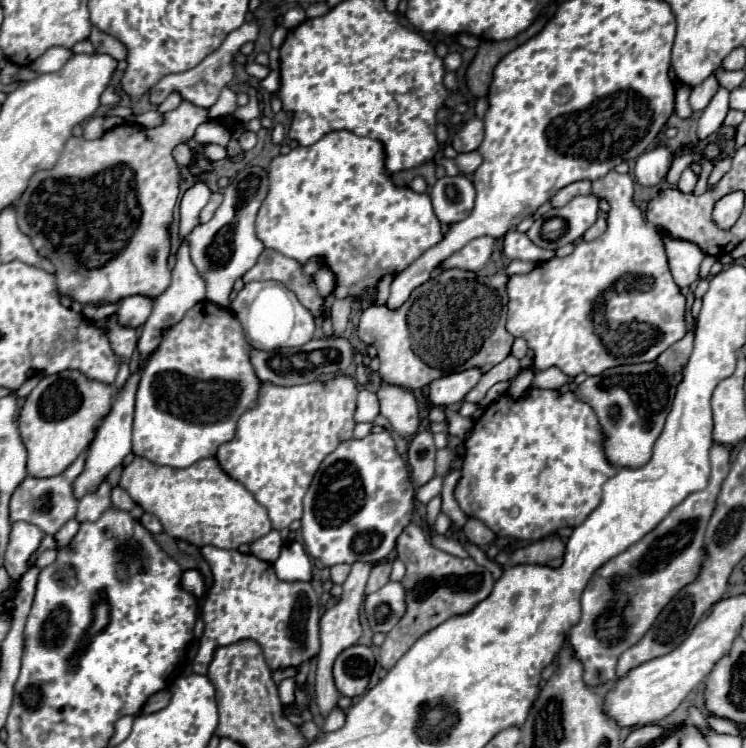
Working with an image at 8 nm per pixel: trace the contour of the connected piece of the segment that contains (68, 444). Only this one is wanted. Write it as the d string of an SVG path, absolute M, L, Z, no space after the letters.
M77 370L45 376L19 412L19 432L27 448L27 474L37 478L61 474L95 438L95 428L111 408L111 386L93 382Z

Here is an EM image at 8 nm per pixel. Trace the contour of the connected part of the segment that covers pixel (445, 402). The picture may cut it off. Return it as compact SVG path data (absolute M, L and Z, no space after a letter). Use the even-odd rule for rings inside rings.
M469 368L463 372L453 372L449 376L437 378L431 382L429 398L437 406L451 406L463 402L465 394L481 380L481 376L483 376L481 368Z

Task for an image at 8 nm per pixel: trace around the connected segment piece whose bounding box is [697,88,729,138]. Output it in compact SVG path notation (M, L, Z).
M719 88L699 118L699 126L697 126L699 138L707 138L711 132L715 132L723 124L727 112L729 112L729 90Z

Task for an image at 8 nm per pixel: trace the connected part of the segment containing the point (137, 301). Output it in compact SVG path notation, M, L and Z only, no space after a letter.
M129 296L121 302L119 310L117 310L117 316L119 316L119 322L125 324L125 326L131 326L131 328L137 328L139 324L143 324L151 310L155 306L155 298L151 296Z

